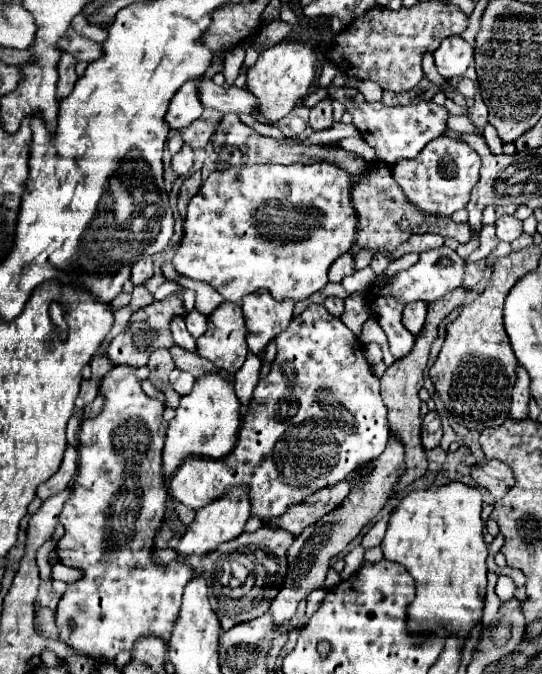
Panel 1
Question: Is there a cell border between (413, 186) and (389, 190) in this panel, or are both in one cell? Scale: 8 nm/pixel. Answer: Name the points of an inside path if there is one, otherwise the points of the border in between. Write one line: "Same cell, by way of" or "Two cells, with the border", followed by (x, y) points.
Two cells, with the border (391, 170), (392, 178), (396, 181), (396, 184), (400, 185), (401, 191), (405, 194), (405, 199), (408, 199), (409, 203), (412, 203), (413, 206)

